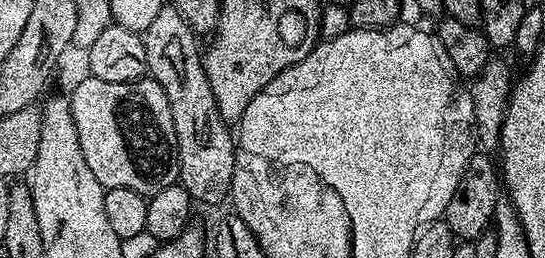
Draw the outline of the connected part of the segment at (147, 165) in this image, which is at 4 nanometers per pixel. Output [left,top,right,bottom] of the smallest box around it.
[69,75,179,198]

